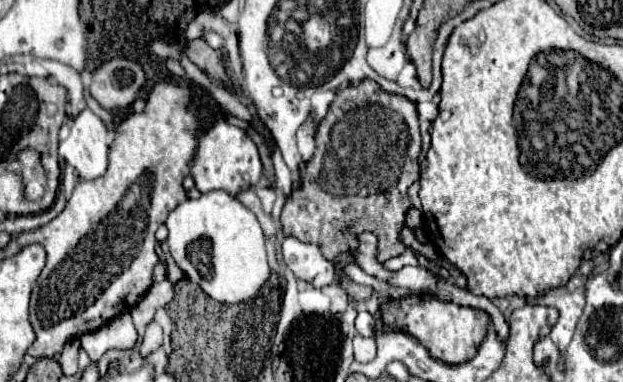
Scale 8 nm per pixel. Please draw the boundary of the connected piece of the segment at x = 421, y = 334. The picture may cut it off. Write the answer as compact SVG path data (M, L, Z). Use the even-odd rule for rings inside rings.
M408 295L402 299L392 299L382 305L382 319L386 325L402 329L416 337L432 357L444 361L444 363L464 363L472 359L478 351L478 345L486 337L490 317L486 311L462 307L452 301L440 301L436 297L424 297L424 295Z

